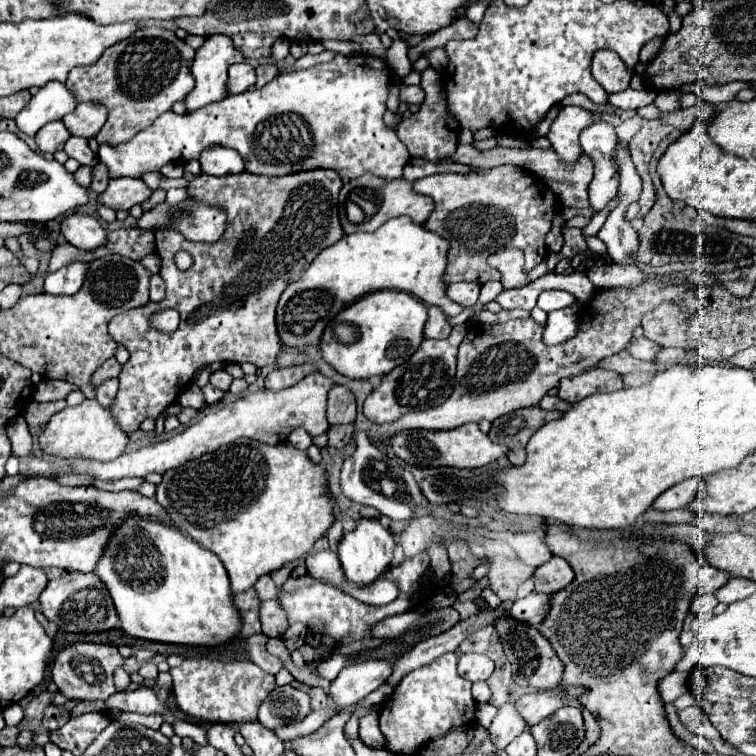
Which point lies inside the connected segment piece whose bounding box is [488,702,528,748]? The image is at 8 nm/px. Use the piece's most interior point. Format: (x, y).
(508, 723)

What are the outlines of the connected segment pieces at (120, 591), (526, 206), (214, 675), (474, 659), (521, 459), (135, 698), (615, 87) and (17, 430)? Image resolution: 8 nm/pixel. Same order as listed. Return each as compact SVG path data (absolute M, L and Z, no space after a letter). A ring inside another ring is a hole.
M128 514L124 518L124 524L120 524L112 532L94 572L108 588L118 610L120 628L128 636L192 646L218 646L236 636L236 626L240 626L240 618L236 618L228 574L220 558L196 544L196 540L180 532L176 526L168 526L164 522L138 514Z
M500 166L470 174L432 174L414 180L412 190L434 200L434 212L422 226L442 236L450 244L448 266L442 276L444 284L464 280L484 282L484 276L490 276L490 280L500 280L500 274L486 264L486 258L504 246L516 246L524 250L524 268L528 272L536 268L548 254L544 238L552 226L556 210L560 208L560 200L544 182L522 172L520 168Z
M186 658L178 668L170 668L172 674L172 694L178 708L204 722L222 722L222 724L240 724L256 722L258 706L274 690L276 678L264 672L250 660L220 662L208 658Z
M462 654L458 660L458 672L470 682L488 680L494 672L494 662L486 654Z
M538 406L522 408L512 414L504 414L492 422L490 438L496 444L506 444L510 448L508 460L514 466L522 466L526 462L526 444L530 436L540 430L548 420L560 418L560 412L546 412Z
M138 688L134 692L118 692L112 698L108 698L106 706L118 708L122 712L136 712L136 714L162 714L168 724L174 724L174 714L172 710L160 702L156 692L152 688Z
M598 50L592 58L592 76L608 92L622 92L628 88L632 74L626 70L618 54L610 50Z
M22 416L14 418L8 426L6 426L6 432L8 432L8 438L12 442L12 452L16 456L26 456L32 448L32 436L30 436L30 430L28 430L28 424Z

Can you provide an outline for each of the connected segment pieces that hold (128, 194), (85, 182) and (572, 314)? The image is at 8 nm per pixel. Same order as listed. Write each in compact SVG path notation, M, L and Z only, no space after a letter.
M116 178L108 182L108 188L98 194L96 206L108 206L112 210L130 210L150 196L150 188L140 178Z
M80 166L80 168L74 172L74 178L76 178L76 184L88 188L88 186L90 186L90 180L92 180L92 168Z
M576 302L568 308L550 312L542 340L548 346L554 346L554 344L568 342L570 338L574 338L578 334L578 316L576 316L578 310L580 310L580 304Z

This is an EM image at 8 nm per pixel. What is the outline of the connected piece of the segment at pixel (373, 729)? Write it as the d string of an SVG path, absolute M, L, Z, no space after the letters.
M372 712L372 714L368 714L368 716L364 716L360 720L358 736L370 748L386 748L386 738L384 738L384 734L378 728L378 716L376 716L376 712Z

